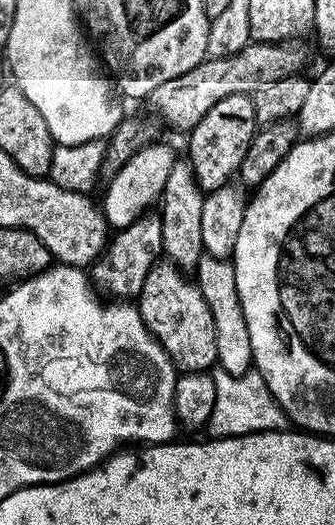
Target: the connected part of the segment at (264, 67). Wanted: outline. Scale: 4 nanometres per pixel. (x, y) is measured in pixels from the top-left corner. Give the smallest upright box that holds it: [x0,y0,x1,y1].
[146,38,311,133]

